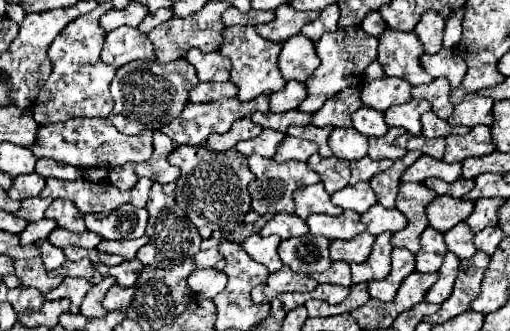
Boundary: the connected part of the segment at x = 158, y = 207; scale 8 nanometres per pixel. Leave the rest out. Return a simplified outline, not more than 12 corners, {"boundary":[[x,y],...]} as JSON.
{"boundary":[[152,184],[146,210],[150,242],[136,258],[164,268],[200,250],[200,234],[160,184]]}

